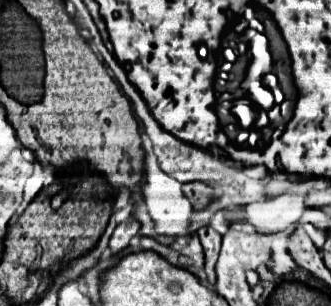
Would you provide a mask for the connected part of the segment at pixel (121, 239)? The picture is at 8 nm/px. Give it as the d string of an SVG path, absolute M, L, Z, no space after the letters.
M127 220L123 224L119 224L111 236L111 242L109 242L109 248L111 248L111 254L119 254L123 252L127 246L129 246L129 240L139 232L139 224L135 220Z

